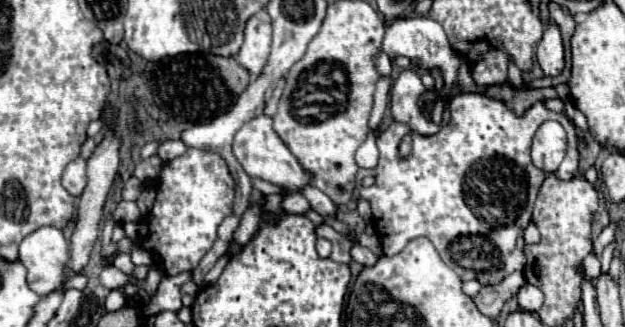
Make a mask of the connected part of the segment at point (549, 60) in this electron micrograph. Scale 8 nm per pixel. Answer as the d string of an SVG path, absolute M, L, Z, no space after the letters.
M549 24L543 30L543 38L537 44L537 62L543 68L545 76L557 76L565 66L561 32L555 24Z

